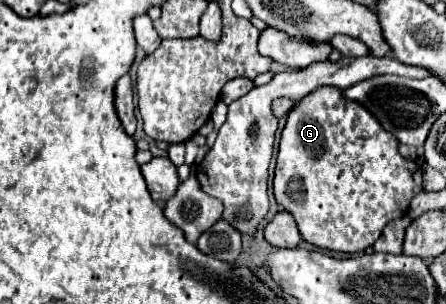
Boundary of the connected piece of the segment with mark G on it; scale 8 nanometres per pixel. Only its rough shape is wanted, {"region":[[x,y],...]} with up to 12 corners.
{"region":[[320,87],[274,177],[304,241],[362,253],[422,191],[364,105]]}

